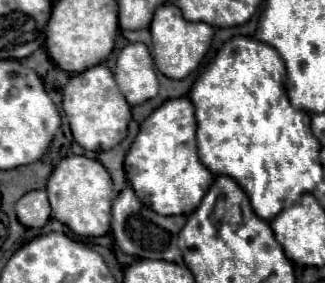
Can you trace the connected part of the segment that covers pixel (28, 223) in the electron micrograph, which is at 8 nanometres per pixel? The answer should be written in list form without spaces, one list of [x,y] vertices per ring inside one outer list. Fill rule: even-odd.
[[[30,191],[16,203],[18,219],[24,227],[44,227],[50,219],[50,203],[46,191]]]

